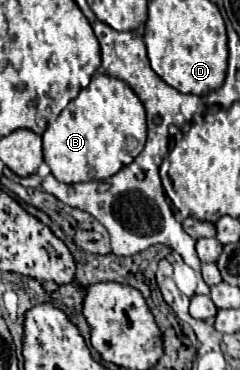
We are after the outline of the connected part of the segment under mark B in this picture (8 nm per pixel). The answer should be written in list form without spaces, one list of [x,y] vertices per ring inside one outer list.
[[[95,74],[91,84],[59,114],[57,122],[43,132],[43,160],[63,184],[105,180],[135,160],[145,138],[145,108],[135,92],[119,78]]]

